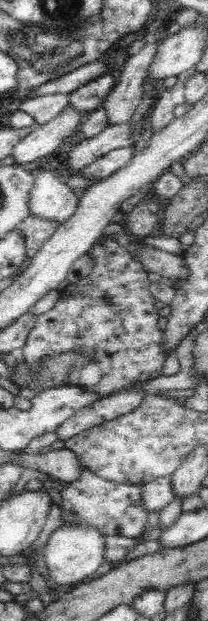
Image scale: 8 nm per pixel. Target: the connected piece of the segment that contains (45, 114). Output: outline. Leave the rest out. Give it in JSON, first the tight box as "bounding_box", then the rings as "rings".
{"bounding_box":[19,94,69,126],"rings":[[[67,94],[40,95],[24,100],[19,109],[34,117],[37,126],[56,118],[69,104]]]}

